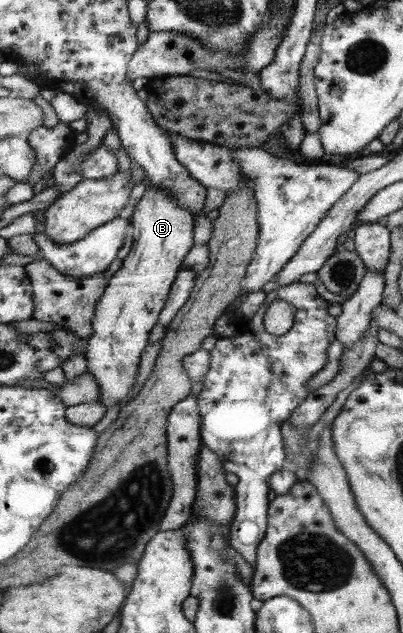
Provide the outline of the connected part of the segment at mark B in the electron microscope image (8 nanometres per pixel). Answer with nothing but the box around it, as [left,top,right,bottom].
[86,186,194,409]

